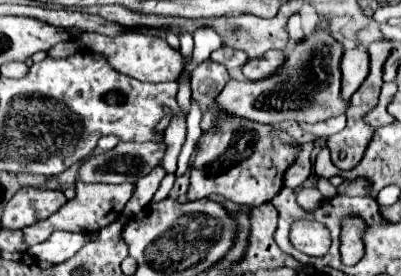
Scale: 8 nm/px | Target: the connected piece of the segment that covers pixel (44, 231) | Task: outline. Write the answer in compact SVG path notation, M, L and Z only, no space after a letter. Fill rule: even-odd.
M76 184L76 198L72 198L64 208L60 208L54 216L40 220L38 224L24 228L24 242L28 246L34 246L38 242L44 242L52 232L56 230L68 230L68 232L94 232L96 228L106 226L106 222L112 222L110 218L116 218L122 214L126 202L132 198L134 184Z

